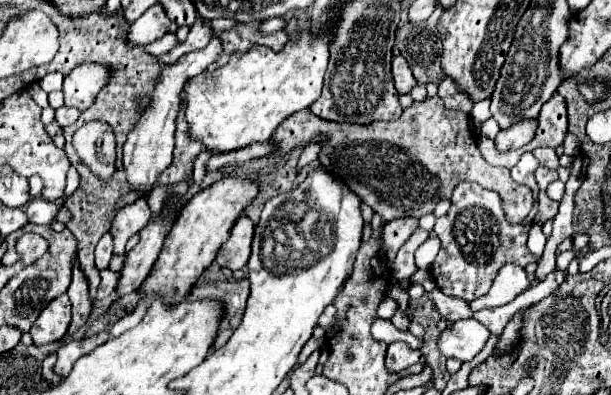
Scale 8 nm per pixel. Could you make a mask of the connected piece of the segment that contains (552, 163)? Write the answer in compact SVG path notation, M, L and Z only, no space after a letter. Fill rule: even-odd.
M536 148L536 150L534 150L534 156L540 160L542 166L552 168L552 170L558 168L558 154L556 154L556 150L552 150L552 148Z

